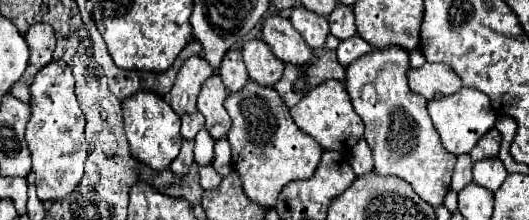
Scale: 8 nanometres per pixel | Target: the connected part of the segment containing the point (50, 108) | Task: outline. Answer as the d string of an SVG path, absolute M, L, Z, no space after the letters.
M61 60L49 62L37 72L31 86L31 120L27 124L27 144L31 150L35 186L39 200L59 200L73 192L83 178L83 164L87 158L85 116L77 104L75 82L71 68Z

